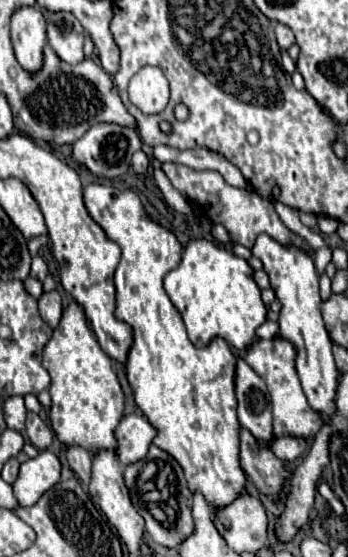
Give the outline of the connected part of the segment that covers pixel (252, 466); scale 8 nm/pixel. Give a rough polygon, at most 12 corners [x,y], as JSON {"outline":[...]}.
{"outline":[[240,429],[240,465],[260,493],[278,499],[286,463]]}

